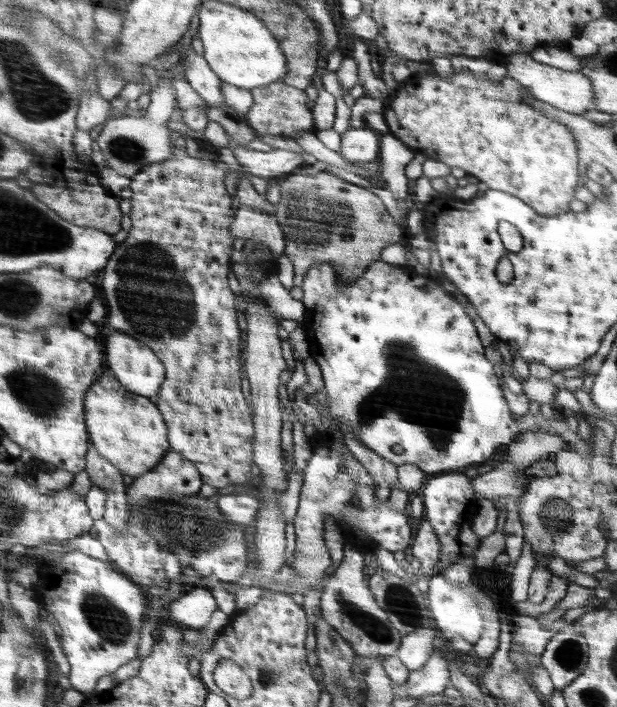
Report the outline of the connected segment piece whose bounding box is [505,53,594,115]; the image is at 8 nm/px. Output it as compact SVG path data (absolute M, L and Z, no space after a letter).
M512 54L505 64L507 77L520 83L521 86L537 100L546 102L555 108L560 108L565 112L583 115L588 110L594 110L593 106L593 86L590 78L580 72L570 72L553 68L546 64L540 64L531 54Z

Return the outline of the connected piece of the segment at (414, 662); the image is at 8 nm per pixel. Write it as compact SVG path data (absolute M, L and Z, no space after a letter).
M433 625L430 628L416 628L401 638L401 647L396 656L409 671L418 670L428 662L428 658L435 652L432 640L437 633Z

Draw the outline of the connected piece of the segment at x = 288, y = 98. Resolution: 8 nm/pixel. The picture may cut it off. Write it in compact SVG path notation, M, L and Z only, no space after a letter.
M274 82L268 87L252 89L251 94L254 105L247 113L245 121L258 136L273 134L292 138L298 131L316 132L310 114L311 103L301 89L290 87L284 82Z

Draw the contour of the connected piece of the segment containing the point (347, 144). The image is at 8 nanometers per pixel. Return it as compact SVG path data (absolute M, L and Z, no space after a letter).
M370 126L352 128L341 134L340 156L346 162L370 162L380 152L380 140Z

